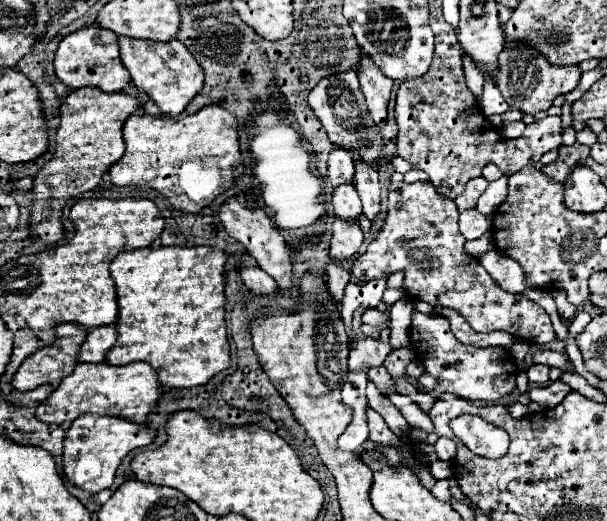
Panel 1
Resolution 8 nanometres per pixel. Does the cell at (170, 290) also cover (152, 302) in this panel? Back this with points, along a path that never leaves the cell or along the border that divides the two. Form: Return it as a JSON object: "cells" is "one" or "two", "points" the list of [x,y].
{"cells":"one","points":[[159,294]]}

